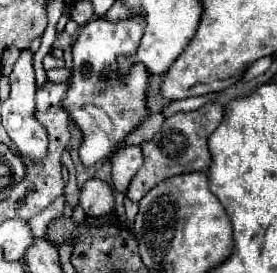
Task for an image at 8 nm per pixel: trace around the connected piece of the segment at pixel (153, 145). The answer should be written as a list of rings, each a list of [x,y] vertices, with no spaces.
[[[206,104],[194,112],[178,112],[164,120],[160,132],[150,140],[142,144],[144,164],[138,170],[138,174],[132,178],[130,188],[126,196],[134,202],[138,202],[146,192],[152,190],[158,182],[182,174],[182,172],[198,172],[208,170],[210,166],[210,150],[208,150],[208,136],[220,126],[224,120],[224,104]]]

